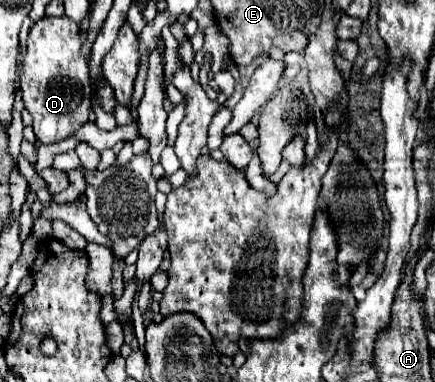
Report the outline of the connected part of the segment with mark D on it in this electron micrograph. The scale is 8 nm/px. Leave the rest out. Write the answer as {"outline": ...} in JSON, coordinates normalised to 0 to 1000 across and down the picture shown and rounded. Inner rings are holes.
{"outline":[[[99,45],[67,76],[62,144],[48,196],[48,254],[76,306],[76,343],[90,374],[113,380],[177,343],[209,296],[205,170],[186,144],[186,92],[159,45]]]}

